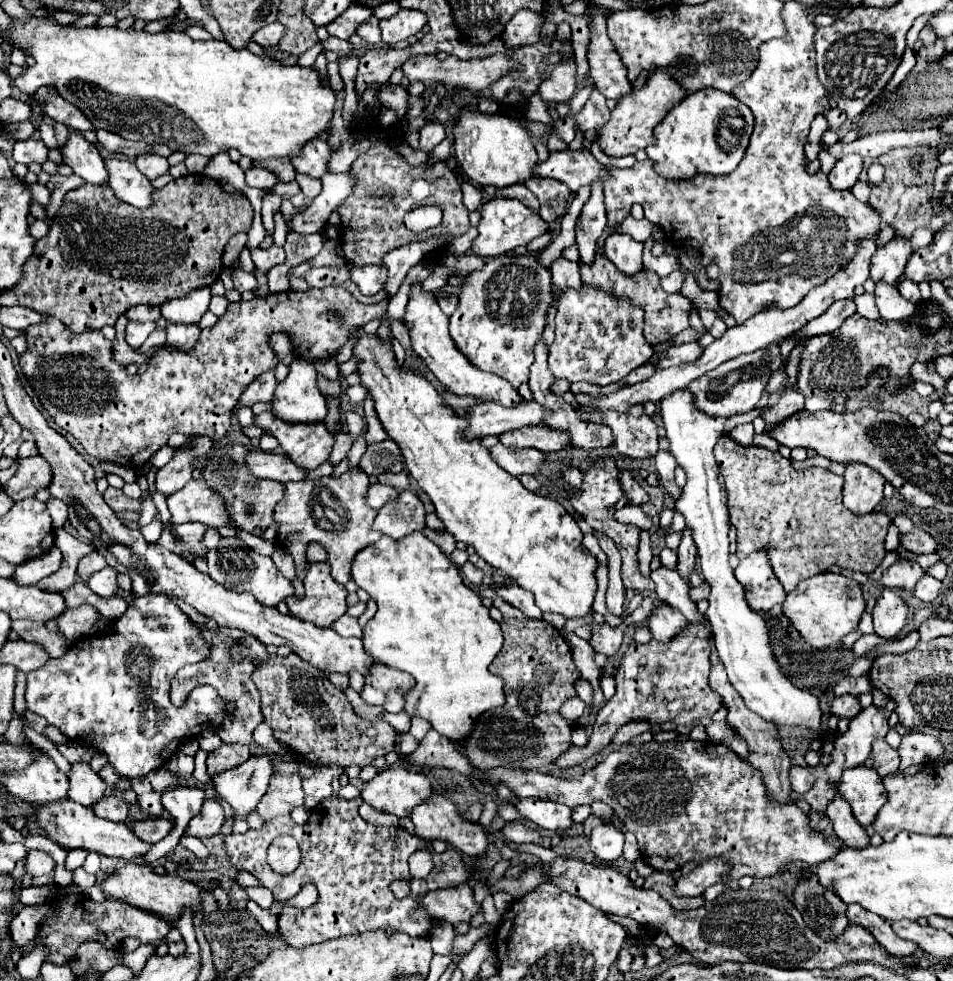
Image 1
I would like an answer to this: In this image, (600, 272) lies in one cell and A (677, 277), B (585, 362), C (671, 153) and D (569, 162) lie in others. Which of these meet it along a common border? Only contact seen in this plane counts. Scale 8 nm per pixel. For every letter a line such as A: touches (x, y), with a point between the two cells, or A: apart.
A: touches (664, 290)
B: touches (629, 300)
C: apart
D: apart

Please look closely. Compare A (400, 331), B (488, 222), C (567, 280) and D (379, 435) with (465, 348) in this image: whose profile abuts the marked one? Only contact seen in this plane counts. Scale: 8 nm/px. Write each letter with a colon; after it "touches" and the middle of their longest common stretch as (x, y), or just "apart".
A: apart
B: touches (499, 255)
C: touches (551, 280)
D: apart

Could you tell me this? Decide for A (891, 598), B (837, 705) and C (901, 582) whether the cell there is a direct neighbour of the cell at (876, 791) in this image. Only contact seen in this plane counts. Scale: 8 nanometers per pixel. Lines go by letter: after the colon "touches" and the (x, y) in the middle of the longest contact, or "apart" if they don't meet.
A: apart
B: apart
C: apart

